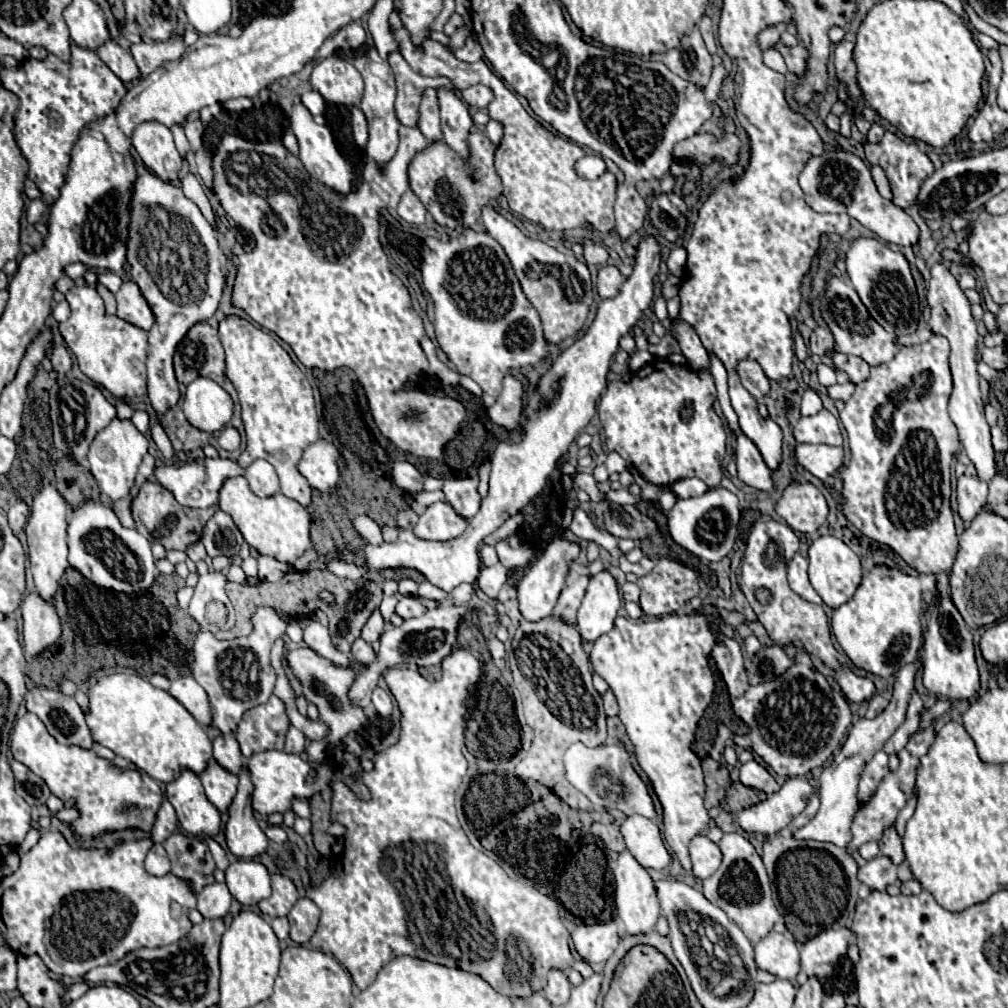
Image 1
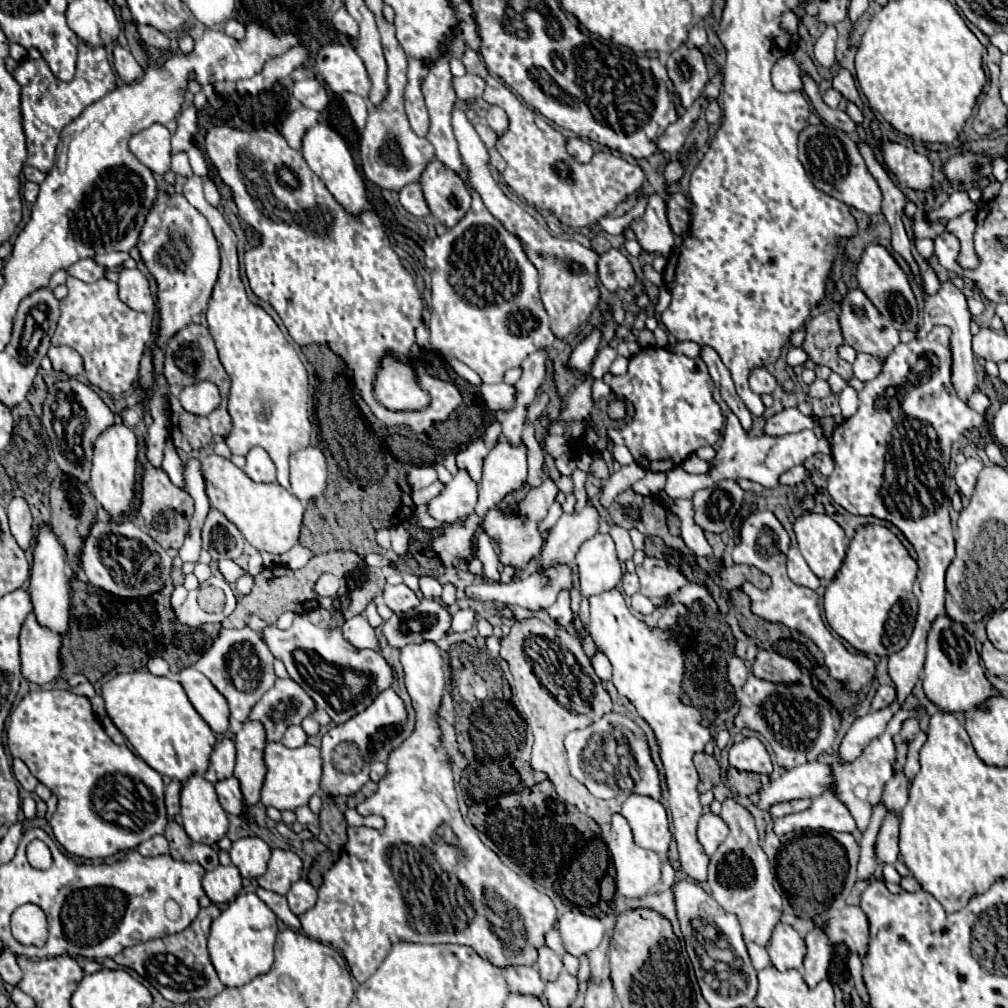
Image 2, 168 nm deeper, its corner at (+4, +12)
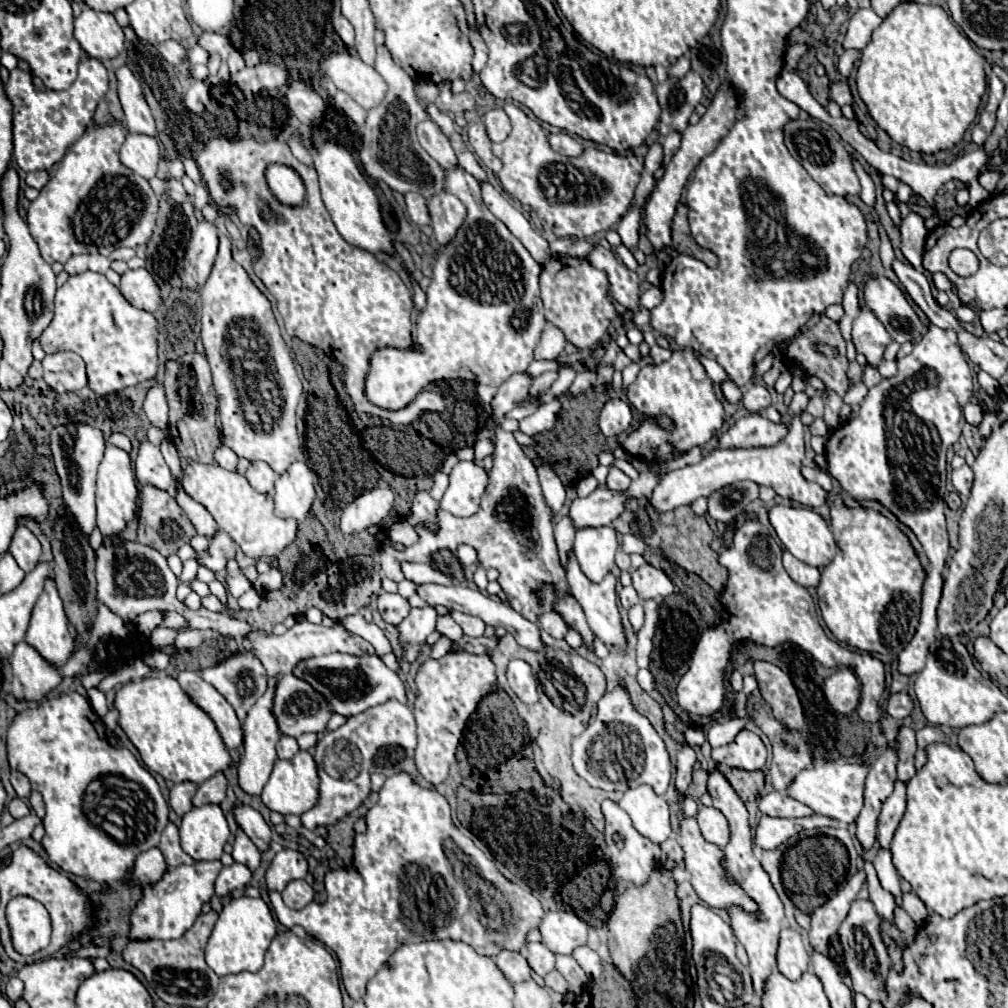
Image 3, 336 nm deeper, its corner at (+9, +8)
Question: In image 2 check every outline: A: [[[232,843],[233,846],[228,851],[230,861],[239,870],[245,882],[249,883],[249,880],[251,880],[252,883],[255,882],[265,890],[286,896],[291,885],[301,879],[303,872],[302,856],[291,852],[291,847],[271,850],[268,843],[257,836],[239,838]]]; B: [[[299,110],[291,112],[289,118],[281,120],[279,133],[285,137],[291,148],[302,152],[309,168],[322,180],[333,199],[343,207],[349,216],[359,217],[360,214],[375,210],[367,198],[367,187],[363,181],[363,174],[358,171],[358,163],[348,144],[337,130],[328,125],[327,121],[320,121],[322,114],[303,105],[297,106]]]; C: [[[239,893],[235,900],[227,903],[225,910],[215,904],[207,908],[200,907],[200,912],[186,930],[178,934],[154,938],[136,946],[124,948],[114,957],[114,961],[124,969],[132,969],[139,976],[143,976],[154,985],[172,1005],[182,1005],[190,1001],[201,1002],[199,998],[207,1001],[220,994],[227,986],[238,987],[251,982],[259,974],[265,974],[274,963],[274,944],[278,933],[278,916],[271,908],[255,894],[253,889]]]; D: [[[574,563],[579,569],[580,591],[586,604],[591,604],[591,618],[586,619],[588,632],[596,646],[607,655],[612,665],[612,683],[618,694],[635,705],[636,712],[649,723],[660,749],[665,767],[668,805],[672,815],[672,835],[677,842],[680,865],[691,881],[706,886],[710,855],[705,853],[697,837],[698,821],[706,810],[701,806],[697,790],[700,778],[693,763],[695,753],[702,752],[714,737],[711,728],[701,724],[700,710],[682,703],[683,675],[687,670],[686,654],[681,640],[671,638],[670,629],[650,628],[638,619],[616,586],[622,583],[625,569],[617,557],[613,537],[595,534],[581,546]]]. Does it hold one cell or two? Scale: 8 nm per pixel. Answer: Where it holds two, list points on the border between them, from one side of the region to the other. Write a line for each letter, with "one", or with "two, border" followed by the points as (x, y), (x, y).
A: two, border (272, 850), (266, 870), (255, 881)
B: two, border (320, 121), (304, 134), (301, 141), (301, 150)
C: two, border (220, 911), (209, 926), (207, 952), (218, 979), (226, 986)
D: two, border (615, 588), (593, 594), (586, 601)

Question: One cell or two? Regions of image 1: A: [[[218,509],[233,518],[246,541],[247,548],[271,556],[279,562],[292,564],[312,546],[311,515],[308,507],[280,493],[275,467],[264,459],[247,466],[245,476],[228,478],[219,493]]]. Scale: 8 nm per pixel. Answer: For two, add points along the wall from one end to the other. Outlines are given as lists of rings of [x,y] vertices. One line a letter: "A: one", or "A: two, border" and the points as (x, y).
A: two, border (244, 476), (248, 486), (261, 497), (279, 493)

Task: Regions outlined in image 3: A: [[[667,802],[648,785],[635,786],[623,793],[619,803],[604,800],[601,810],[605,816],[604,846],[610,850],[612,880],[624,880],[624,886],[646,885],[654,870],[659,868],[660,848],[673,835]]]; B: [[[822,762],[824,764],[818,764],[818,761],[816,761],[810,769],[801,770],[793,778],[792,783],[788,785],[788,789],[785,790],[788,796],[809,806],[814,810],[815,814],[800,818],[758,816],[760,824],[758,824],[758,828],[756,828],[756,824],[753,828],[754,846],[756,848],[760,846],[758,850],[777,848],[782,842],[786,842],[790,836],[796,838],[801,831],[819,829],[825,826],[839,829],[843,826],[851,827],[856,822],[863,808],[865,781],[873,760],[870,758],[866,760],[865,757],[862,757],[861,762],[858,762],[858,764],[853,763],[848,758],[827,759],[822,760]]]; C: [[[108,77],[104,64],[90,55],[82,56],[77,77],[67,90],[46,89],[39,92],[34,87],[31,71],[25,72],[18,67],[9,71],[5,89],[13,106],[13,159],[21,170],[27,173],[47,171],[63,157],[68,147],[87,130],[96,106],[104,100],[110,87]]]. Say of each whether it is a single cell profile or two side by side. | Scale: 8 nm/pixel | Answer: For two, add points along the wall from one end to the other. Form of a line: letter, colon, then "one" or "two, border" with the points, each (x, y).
A: two, border (619, 803), (618, 805), (631, 819), (633, 827), (641, 835), (658, 845)
B: two, border (815, 813), (828, 815), (836, 819), (842, 826)
C: one

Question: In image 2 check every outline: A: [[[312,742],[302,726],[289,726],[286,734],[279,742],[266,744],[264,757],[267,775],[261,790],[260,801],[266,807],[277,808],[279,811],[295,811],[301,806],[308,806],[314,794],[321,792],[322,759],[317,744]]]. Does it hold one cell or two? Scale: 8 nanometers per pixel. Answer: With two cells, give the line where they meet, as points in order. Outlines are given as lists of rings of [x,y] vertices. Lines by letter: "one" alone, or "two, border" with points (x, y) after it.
A: two, border (279, 741), (291, 748), (299, 747), (310, 741)

